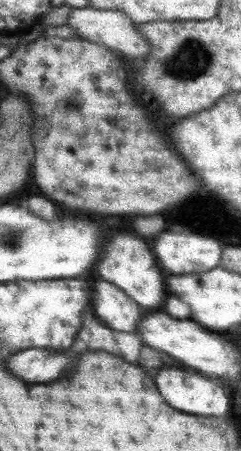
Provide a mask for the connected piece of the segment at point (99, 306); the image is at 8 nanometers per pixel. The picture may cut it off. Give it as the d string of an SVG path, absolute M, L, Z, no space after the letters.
M94 281L94 313L114 331L135 331L140 324L140 307L122 288L108 281Z

